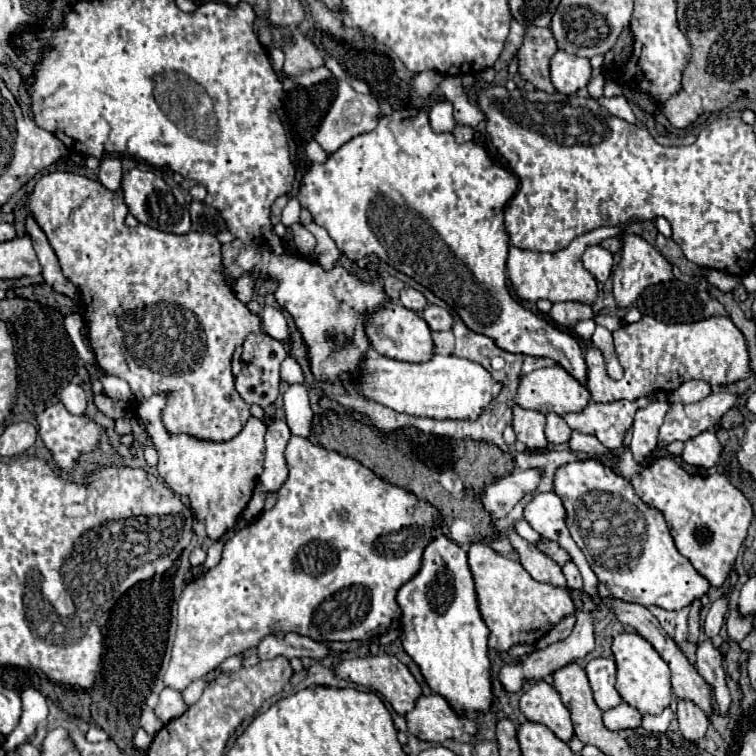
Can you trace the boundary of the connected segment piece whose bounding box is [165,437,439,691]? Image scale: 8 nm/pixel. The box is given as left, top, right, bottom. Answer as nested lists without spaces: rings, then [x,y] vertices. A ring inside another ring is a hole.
[[[291,437],[285,449],[285,461],[287,461],[287,469],[289,469],[289,477],[283,483],[283,487],[279,489],[279,499],[277,503],[269,509],[269,511],[261,511],[259,517],[255,517],[253,521],[249,521],[243,529],[235,531],[233,537],[229,537],[225,541],[223,547],[223,557],[219,561],[219,565],[215,565],[213,569],[209,569],[207,573],[203,573],[199,579],[191,581],[179,601],[179,615],[177,615],[177,635],[175,635],[175,643],[173,643],[173,653],[171,653],[171,663],[169,669],[165,673],[165,685],[183,691],[191,681],[203,677],[207,671],[215,669],[221,661],[225,661],[231,655],[243,655],[247,649],[253,649],[261,643],[263,637],[267,637],[269,633],[289,633],[289,631],[297,631],[301,635],[307,635],[313,641],[365,641],[369,639],[369,633],[383,627],[387,629],[393,619],[397,619],[401,615],[401,609],[397,605],[397,589],[407,583],[421,567],[421,555],[423,549],[427,547],[427,543],[433,539],[431,531],[435,527],[435,521],[439,519],[439,511],[429,505],[419,501],[413,493],[395,487],[391,483],[385,483],[383,479],[379,479],[371,469],[363,467],[359,461],[347,459],[335,451],[327,451],[319,445],[313,445],[309,439],[305,437]],[[319,615],[325,615],[327,621],[319,623]]]

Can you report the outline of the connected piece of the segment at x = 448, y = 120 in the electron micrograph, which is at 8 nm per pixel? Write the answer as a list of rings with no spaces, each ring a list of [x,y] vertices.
[[[449,101],[437,103],[429,109],[429,125],[435,133],[451,133],[455,127],[453,105]]]

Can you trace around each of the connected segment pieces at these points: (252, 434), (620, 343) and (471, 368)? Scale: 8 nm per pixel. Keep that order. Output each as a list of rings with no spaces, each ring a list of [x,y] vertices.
[[[159,393],[141,401],[137,407],[137,417],[143,419],[147,433],[153,439],[153,445],[159,455],[157,471],[165,479],[165,483],[177,493],[189,499],[195,517],[205,521],[207,537],[217,541],[227,529],[231,529],[249,503],[255,481],[263,473],[265,459],[265,423],[251,417],[243,431],[223,443],[197,439],[185,433],[169,433],[163,425],[161,413],[165,407],[167,395]]]
[[[643,317],[637,323],[623,325],[613,333],[613,339],[615,351],[625,371],[623,379],[619,381],[607,375],[603,355],[597,347],[587,347],[583,353],[587,365],[587,387],[591,391],[591,399],[597,403],[611,403],[617,399],[635,401],[647,393],[671,393],[681,383],[691,379],[701,379],[711,387],[729,387],[751,375],[745,337],[729,317],[707,317],[677,325]]]
[[[369,355],[363,363],[363,377],[355,385],[355,389],[359,395],[407,415],[475,421],[477,413],[485,411],[491,399],[499,395],[503,385],[495,381],[491,371],[485,369],[481,363],[455,355],[433,355],[427,363],[403,363],[383,355]]]

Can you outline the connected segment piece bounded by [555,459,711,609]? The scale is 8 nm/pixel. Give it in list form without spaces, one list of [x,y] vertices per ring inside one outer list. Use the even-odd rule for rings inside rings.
[[[597,459],[569,463],[555,473],[555,493],[565,505],[567,527],[571,531],[571,537],[587,557],[587,563],[595,571],[597,579],[607,585],[613,597],[645,607],[657,605],[661,609],[683,609],[709,591],[711,585],[707,583],[707,579],[703,579],[703,575],[695,571],[691,561],[677,551],[663,515],[655,507],[643,503],[635,495],[633,485],[619,473],[615,473],[611,467],[603,465]]]

